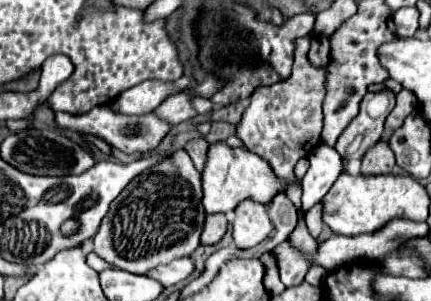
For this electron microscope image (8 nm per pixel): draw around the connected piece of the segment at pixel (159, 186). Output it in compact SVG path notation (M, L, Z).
M179 149L153 165L149 173L133 179L117 195L93 237L95 253L119 269L143 275L151 267L191 255L199 247L203 221L205 209L201 205L199 171L193 167L189 155Z

